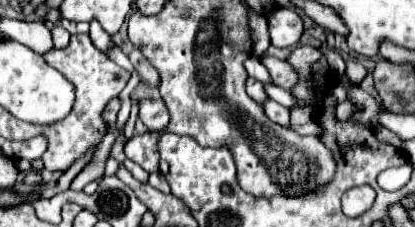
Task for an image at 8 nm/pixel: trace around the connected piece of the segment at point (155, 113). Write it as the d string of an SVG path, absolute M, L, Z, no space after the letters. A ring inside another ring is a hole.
M142 99L138 119L148 127L148 131L160 131L168 125L170 115L162 99Z

